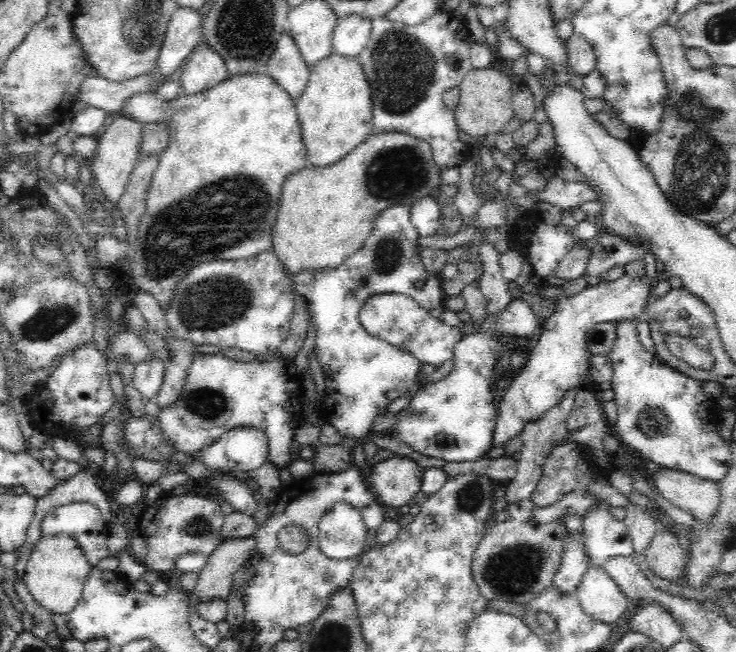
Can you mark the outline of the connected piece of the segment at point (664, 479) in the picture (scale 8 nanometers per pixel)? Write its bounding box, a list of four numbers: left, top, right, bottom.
[650,468,720,522]

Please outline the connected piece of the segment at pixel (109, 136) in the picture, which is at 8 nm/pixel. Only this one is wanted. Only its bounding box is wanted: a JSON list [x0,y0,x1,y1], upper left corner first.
[90,116,144,202]

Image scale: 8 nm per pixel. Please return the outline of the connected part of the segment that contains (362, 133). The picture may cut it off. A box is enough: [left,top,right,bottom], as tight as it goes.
[296,52,374,166]

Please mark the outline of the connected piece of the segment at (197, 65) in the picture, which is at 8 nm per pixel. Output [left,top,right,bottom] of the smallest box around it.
[178,42,230,96]

